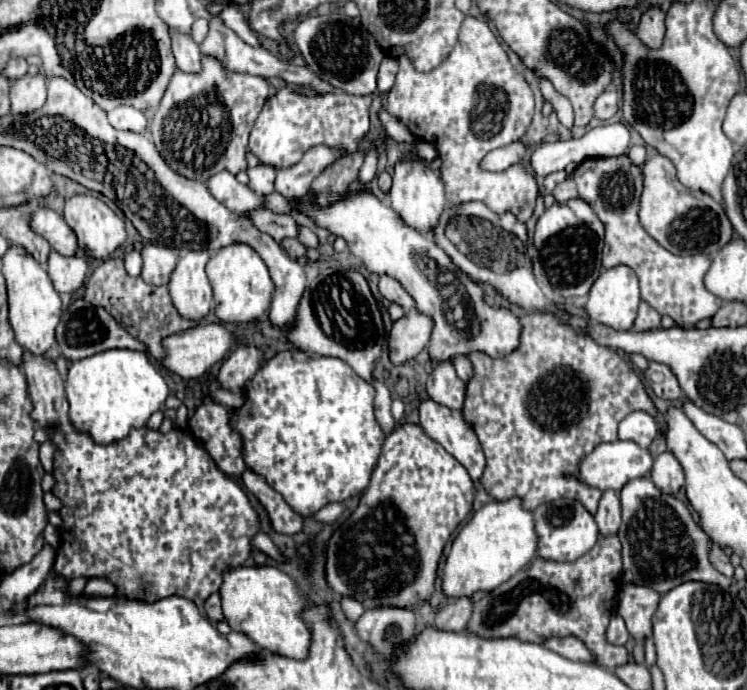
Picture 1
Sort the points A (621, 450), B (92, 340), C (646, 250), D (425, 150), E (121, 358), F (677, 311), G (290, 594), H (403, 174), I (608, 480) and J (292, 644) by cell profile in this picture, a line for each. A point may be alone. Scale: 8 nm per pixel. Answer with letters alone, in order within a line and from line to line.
A I
B
C F
D
E
G J
H

